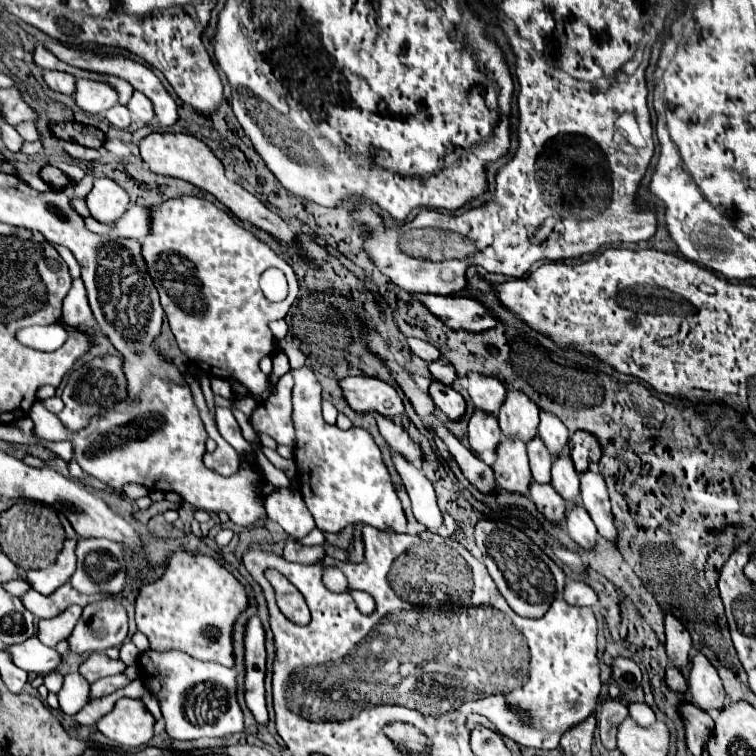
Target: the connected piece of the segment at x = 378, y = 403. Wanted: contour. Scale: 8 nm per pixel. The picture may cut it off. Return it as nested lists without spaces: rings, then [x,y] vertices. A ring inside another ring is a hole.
[[[345,377],[339,381],[345,403],[357,413],[379,413],[393,417],[403,413],[403,401],[395,387],[373,377]]]

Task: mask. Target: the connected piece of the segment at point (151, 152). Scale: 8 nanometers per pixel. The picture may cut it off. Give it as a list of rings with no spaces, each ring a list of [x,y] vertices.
[[[153,133],[153,135],[145,137],[139,143],[139,149],[141,149],[141,159],[143,159],[143,163],[147,163],[149,171],[189,181],[189,183],[197,185],[199,189],[215,195],[217,201],[221,201],[237,219],[249,221],[257,229],[269,233],[281,245],[295,247],[299,243],[297,233],[291,231],[289,225],[277,213],[273,213],[271,209],[267,209],[255,195],[251,195],[249,191],[245,191],[241,185],[237,185],[237,183],[233,183],[233,181],[229,181],[225,177],[225,169],[223,169],[221,161],[211,153],[211,149],[203,141],[199,141],[199,139],[191,137],[191,135],[183,135],[183,133],[179,133],[179,135],[173,135],[173,133],[165,133],[165,135]]]

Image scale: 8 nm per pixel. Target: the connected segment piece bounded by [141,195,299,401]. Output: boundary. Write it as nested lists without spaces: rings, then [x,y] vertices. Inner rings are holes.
[[[191,195],[175,197],[149,207],[149,235],[141,241],[141,253],[147,271],[159,291],[161,307],[169,319],[179,349],[207,375],[235,379],[249,389],[255,401],[259,401],[263,391],[271,389],[267,375],[259,369],[259,359],[271,355],[275,349],[275,337],[271,335],[267,323],[273,319],[283,319],[299,293],[299,283],[293,269],[283,259],[279,259],[265,243],[243,229],[227,211],[215,207],[207,199]],[[269,267],[281,269],[287,277],[289,295],[281,303],[267,301],[263,291],[259,289],[259,277]]]

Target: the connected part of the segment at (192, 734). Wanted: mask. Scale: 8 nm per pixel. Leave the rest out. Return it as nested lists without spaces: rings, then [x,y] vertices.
[[[147,649],[137,657],[139,677],[157,697],[165,731],[171,739],[191,741],[199,737],[223,737],[243,731],[243,713],[235,697],[235,671],[219,663],[199,663],[181,651]]]

